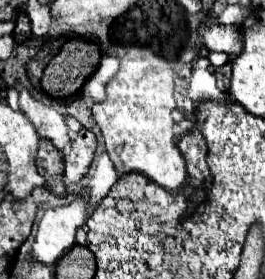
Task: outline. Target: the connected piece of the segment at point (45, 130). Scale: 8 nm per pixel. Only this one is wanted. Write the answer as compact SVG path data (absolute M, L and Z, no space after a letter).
M20 83L16 85L16 89L20 93L20 111L32 121L36 133L42 139L52 141L58 151L64 151L64 147L70 143L64 117L56 109L50 109L48 105L36 101Z

